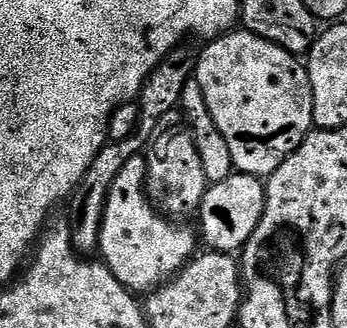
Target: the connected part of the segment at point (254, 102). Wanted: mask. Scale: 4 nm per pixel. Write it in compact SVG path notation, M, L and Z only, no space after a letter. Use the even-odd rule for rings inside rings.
M244 29L219 35L204 47L197 56L195 83L231 149L234 168L243 175L273 175L315 127L308 66L287 49Z

